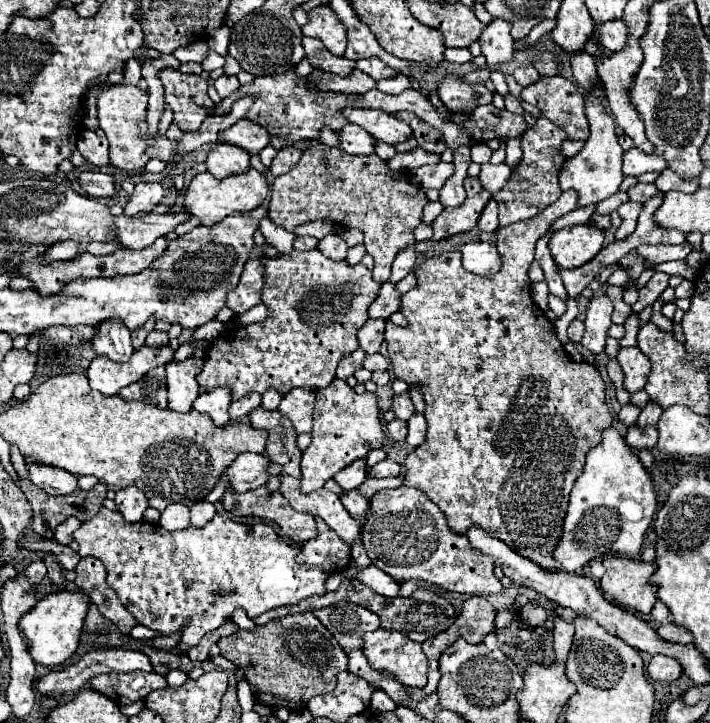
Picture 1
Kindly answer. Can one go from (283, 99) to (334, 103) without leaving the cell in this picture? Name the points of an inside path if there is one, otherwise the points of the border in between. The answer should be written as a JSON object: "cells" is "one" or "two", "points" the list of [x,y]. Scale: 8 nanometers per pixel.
{"cells":"one","points":[[289,99],[298,113]]}

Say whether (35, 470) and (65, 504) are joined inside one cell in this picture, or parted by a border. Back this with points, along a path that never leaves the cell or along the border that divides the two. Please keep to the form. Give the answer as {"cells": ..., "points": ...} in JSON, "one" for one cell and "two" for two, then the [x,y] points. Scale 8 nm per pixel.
{"cells":"two","points":[[29,478],[29,480],[32,481],[34,485],[37,485],[41,490],[44,490],[46,493],[49,493],[50,495],[71,495],[79,489]]}

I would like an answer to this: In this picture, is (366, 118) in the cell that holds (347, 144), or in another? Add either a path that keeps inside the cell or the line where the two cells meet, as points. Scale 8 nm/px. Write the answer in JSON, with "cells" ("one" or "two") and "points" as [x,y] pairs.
{"cells":"two","points":[[349,122],[358,124],[362,129],[365,129],[373,138],[375,138],[375,140]]}

